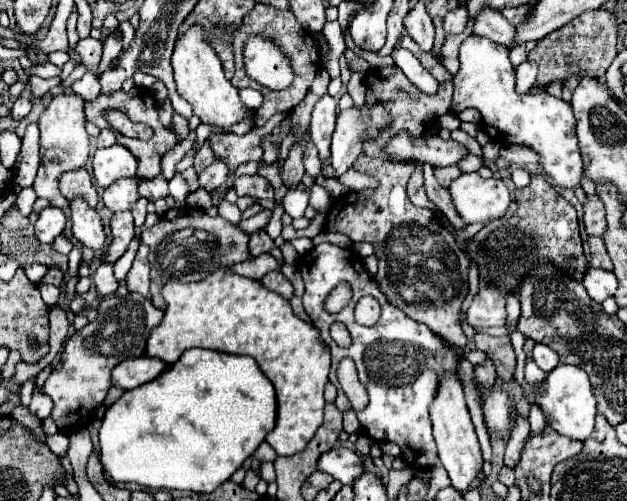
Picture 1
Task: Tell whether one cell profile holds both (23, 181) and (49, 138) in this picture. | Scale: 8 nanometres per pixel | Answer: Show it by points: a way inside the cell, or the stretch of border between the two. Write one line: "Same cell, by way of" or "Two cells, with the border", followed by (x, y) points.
Two cells, with the border (32, 186), (34, 184), (34, 181), (36, 180), (37, 172), (40, 166), (39, 127), (37, 126), (37, 124)

